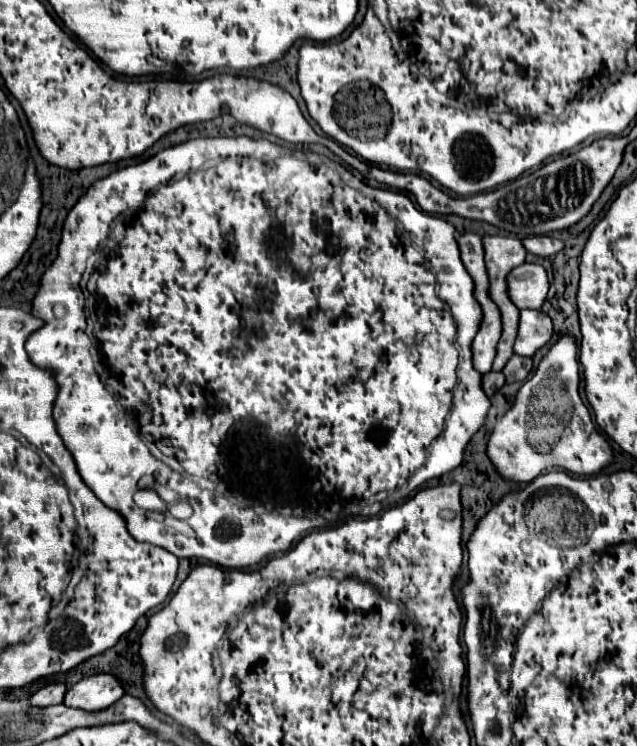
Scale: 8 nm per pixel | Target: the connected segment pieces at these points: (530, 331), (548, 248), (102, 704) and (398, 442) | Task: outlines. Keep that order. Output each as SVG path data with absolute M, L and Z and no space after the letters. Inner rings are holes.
M520 310L514 354L532 356L552 338L552 320L542 310Z
M528 236L522 240L526 252L536 256L554 256L564 248L564 242L552 236Z
M96 674L82 678L64 694L62 704L68 708L78 708L86 712L106 710L124 696L120 680L112 674Z
M246 136L198 138L170 146L140 164L112 172L108 178L92 184L84 198L76 202L72 214L68 214L64 222L58 258L42 276L40 290L32 302L32 314L42 318L46 326L28 338L26 350L36 366L54 370L54 378L60 388L54 402L54 424L66 448L74 454L84 484L106 506L124 516L128 532L136 540L162 546L178 558L204 558L222 568L250 568L274 558L280 552L286 552L298 538L318 526L338 526L348 518L356 518L356 510L364 510L364 506L372 506L372 502L380 502L380 506L384 502L386 510L426 480L438 478L462 462L466 444L480 430L490 408L490 400L480 386L482 374L474 370L470 352L470 342L480 324L480 304L472 298L472 278L460 260L458 244L454 240L454 226L444 218L422 212L408 196L400 192L390 192L384 202L388 202L388 208L386 204L380 204L378 200L368 198L360 190L342 182L332 168L314 164L304 152ZM104 240L106 245L102 255L106 256L102 257L87 284L87 289L96 296L90 314L94 322L94 338L98 340L96 362L102 372L100 378L90 352L93 341L86 333L85 297L80 290L80 278L88 256L94 254ZM54 304L66 306L64 318L54 318ZM159 468L166 468L168 478L171 477L170 470L179 473L181 478L183 476L183 480L175 486L175 492L180 496L178 502L182 498L194 502L194 514L188 518L188 526L194 530L194 536L184 536L166 526L166 522L146 516L147 512L158 509L158 495L153 489L138 489L138 480L145 474L160 472Z

